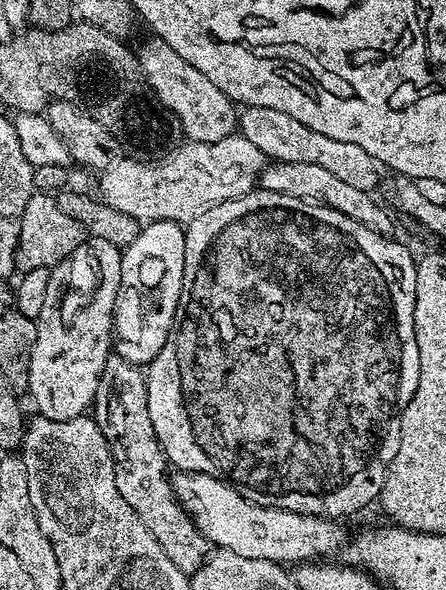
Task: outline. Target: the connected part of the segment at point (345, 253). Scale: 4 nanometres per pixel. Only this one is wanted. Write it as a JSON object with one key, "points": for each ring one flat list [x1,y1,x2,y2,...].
{"points":[[253,190,244,196,216,204,207,212,202,213,201,216,194,217,187,225,184,241,186,242,186,250,184,251,182,290,178,298,172,329,166,338,166,346,162,346,160,353,146,366,150,422,154,422,154,434,160,443,160,449,164,452,165,461,171,467,173,464,173,469,181,472,201,472,202,474,210,474,219,480,227,480,246,499,255,504,261,504,261,506,329,518,352,516,355,512,362,511,366,504,370,503,371,500,373,503,379,497,390,462,394,462,394,454,398,454,398,442,400,441,398,417,406,410,406,406,418,386,420,363,418,362,418,342,414,334,414,306,412,305,416,297,416,260,414,255,412,256,410,251,404,250,403,246,396,241,396,238,383,236,374,230,366,230,366,226,362,226,362,222,354,222,354,218,346,218,346,214,338,214,338,210,327,208,321,204,307,204,304,200,298,198,286,198,286,194,274,194,263,190]]}

